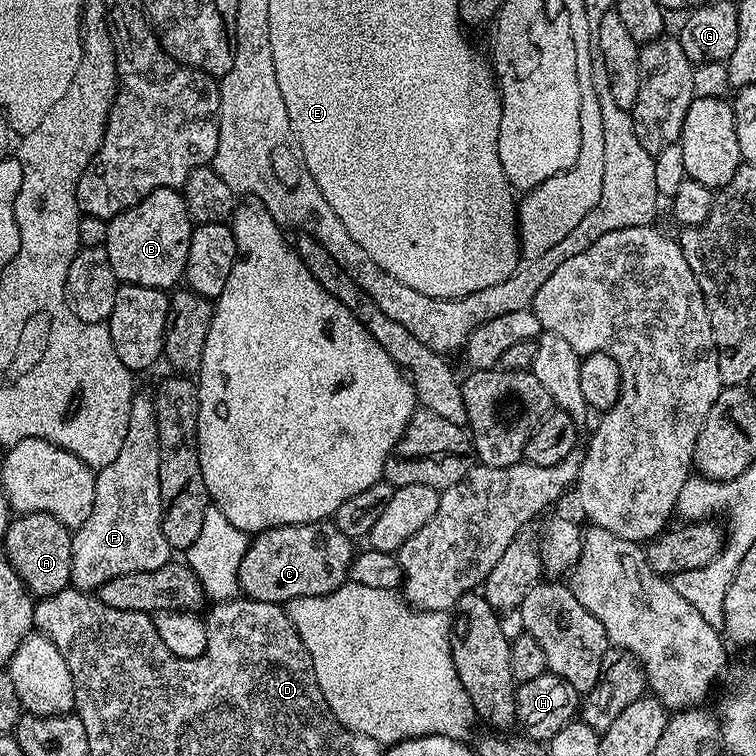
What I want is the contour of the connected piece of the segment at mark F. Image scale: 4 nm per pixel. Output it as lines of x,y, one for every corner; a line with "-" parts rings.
133,395
130,422
118,458
96,472
96,493
90,518
72,537
72,584
81,590
98,590
112,578
158,570
173,559
174,549
162,534
162,498
158,478
158,414
151,395

